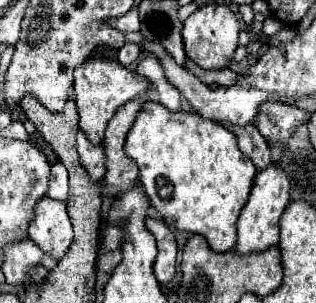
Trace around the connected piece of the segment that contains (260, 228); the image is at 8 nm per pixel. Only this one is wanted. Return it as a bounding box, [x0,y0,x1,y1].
[236,165,290,253]

